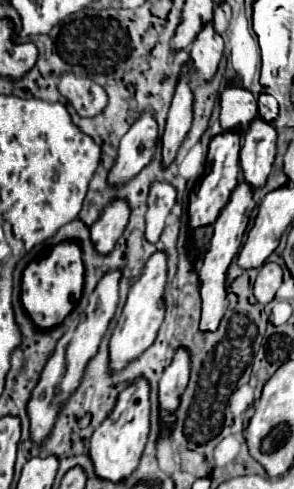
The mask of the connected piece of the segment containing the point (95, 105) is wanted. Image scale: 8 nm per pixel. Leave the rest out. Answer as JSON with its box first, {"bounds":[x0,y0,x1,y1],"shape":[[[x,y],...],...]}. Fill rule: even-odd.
{"bounds":[58,72,108,118],"shape":[[[64,72],[60,76],[58,90],[64,98],[70,100],[74,110],[86,118],[100,114],[100,110],[104,110],[104,106],[108,104],[108,96],[104,94],[102,86],[98,86],[90,78],[76,76],[74,72]]]}

